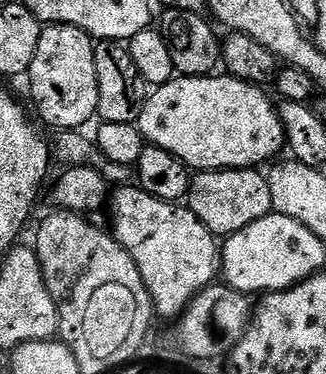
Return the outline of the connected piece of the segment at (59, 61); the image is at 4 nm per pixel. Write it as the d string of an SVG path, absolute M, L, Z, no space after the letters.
M50 24L36 44L36 57L30 65L30 98L38 114L58 132L77 131L98 113L98 81L96 80L96 42L75 26Z

